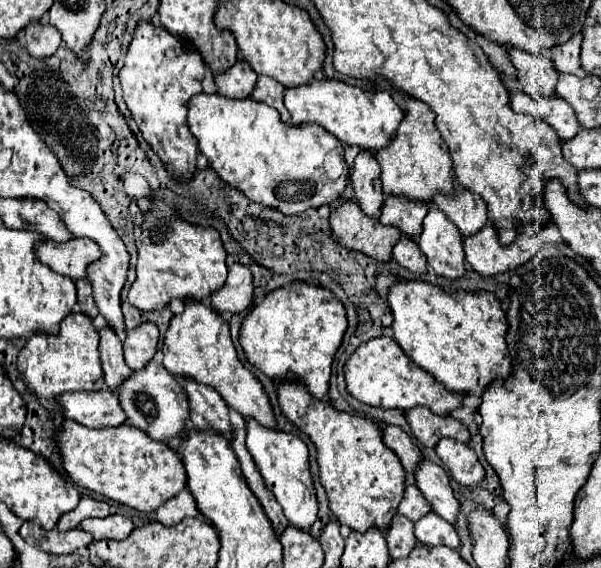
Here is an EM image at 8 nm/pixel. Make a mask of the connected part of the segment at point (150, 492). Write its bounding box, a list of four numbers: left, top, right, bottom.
[54,419,186,511]

